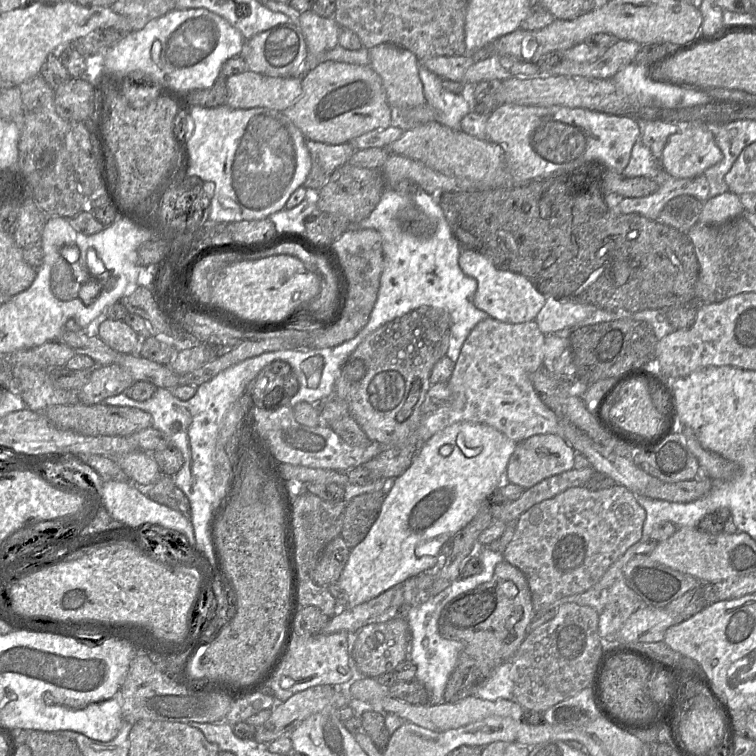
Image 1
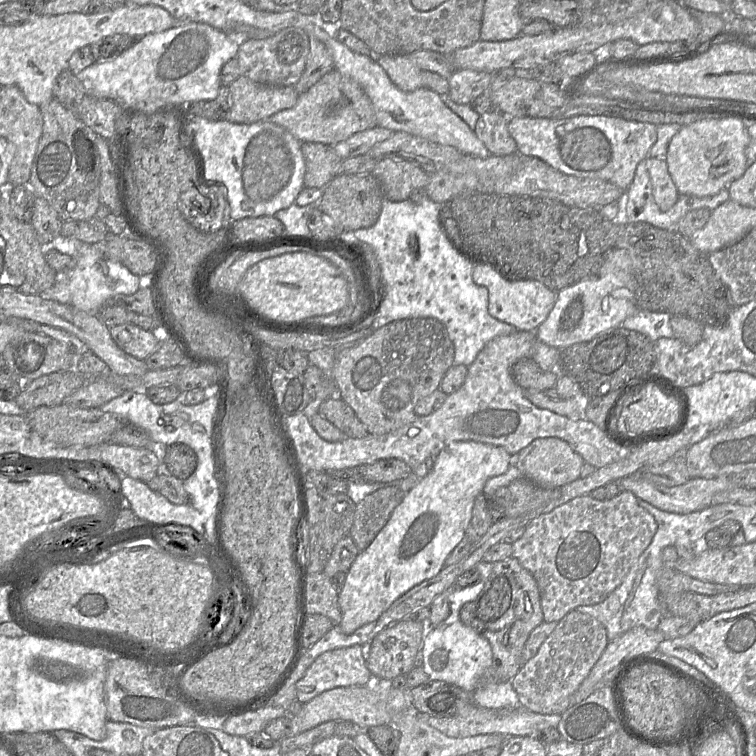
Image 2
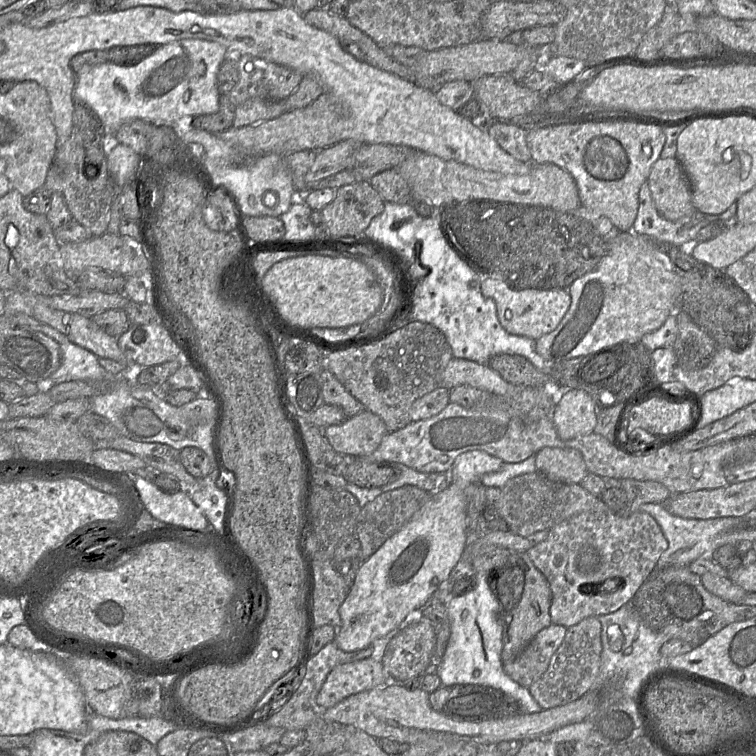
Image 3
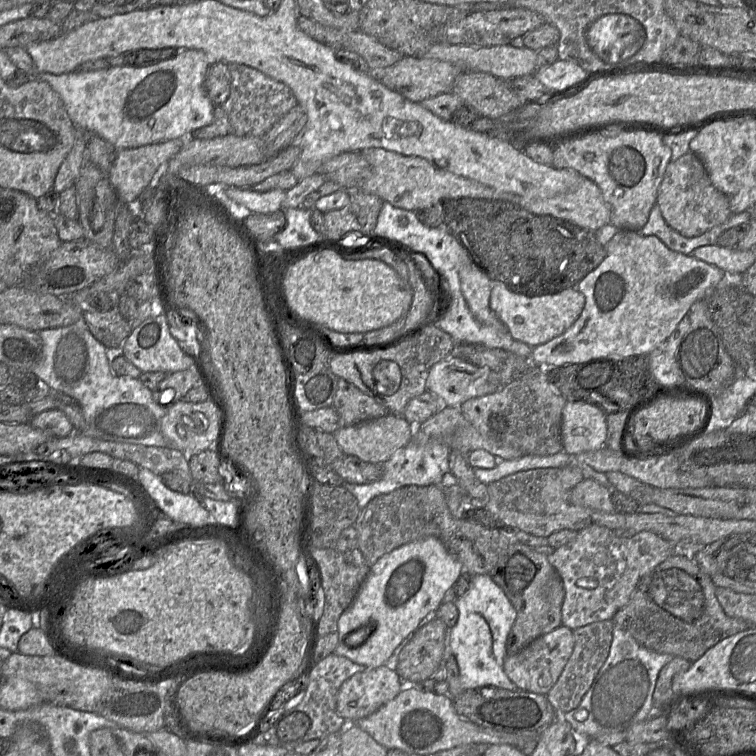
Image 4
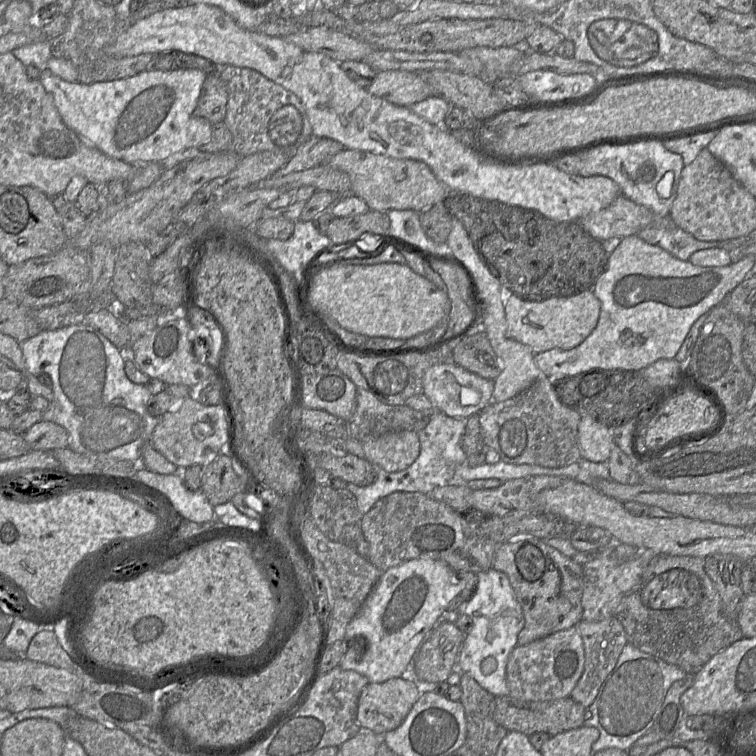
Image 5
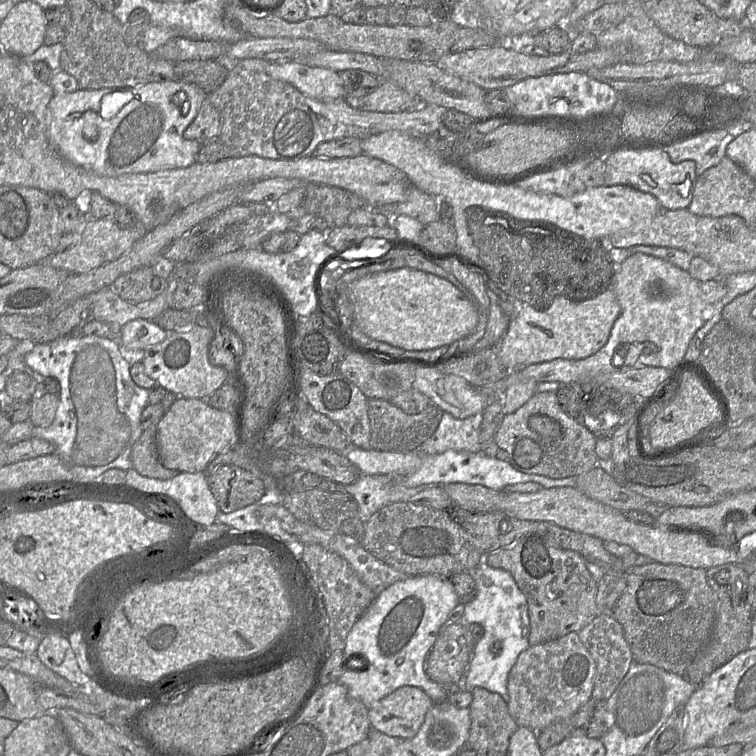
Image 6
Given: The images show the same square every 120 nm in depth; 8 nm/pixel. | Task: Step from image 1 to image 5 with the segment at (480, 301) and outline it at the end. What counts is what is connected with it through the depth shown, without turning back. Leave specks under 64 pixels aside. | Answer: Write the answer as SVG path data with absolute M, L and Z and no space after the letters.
M593 291L572 297L554 297L543 302L527 301L507 293L504 308L507 336L537 354L551 349L570 350L581 344L597 326L601 303Z

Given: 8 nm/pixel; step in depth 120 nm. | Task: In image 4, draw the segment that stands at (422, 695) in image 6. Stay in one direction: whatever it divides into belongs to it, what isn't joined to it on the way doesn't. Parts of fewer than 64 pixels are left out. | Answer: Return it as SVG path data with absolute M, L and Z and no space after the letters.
M407 639L395 650L385 665L377 668L367 668L363 672L355 673L343 682L337 698L337 713L348 723L356 722L373 712L382 705L395 698L401 692L401 678L396 672L397 656Z

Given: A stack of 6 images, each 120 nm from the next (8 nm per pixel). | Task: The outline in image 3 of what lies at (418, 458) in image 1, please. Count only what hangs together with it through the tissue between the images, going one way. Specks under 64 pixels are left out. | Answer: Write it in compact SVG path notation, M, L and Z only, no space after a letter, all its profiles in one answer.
M482 450L467 451L457 456L449 470L448 486L436 494L431 494L429 501L397 533L361 563L348 595L339 608L341 627L334 642L341 650L354 652L369 647L375 640L397 629L410 612L426 605L440 584L449 578L451 570L470 542L466 487L473 482L480 481L484 474L497 471L503 463L500 458Z

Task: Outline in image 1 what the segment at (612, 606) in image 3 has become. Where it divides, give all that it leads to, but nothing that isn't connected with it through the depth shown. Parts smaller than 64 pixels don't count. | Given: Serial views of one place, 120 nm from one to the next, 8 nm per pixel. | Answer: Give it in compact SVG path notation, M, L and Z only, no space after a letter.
M620 484L601 490L571 487L520 515L503 557L525 574L535 614L543 613L556 601L580 594L597 583L614 562L641 540L645 520L646 512L637 502L635 494Z

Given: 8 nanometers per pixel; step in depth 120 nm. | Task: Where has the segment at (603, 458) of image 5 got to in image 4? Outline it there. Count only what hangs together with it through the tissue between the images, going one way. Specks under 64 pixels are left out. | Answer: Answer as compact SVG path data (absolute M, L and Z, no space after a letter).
M568 401L562 412L563 451L576 455L604 447L607 439L606 417L597 405Z

